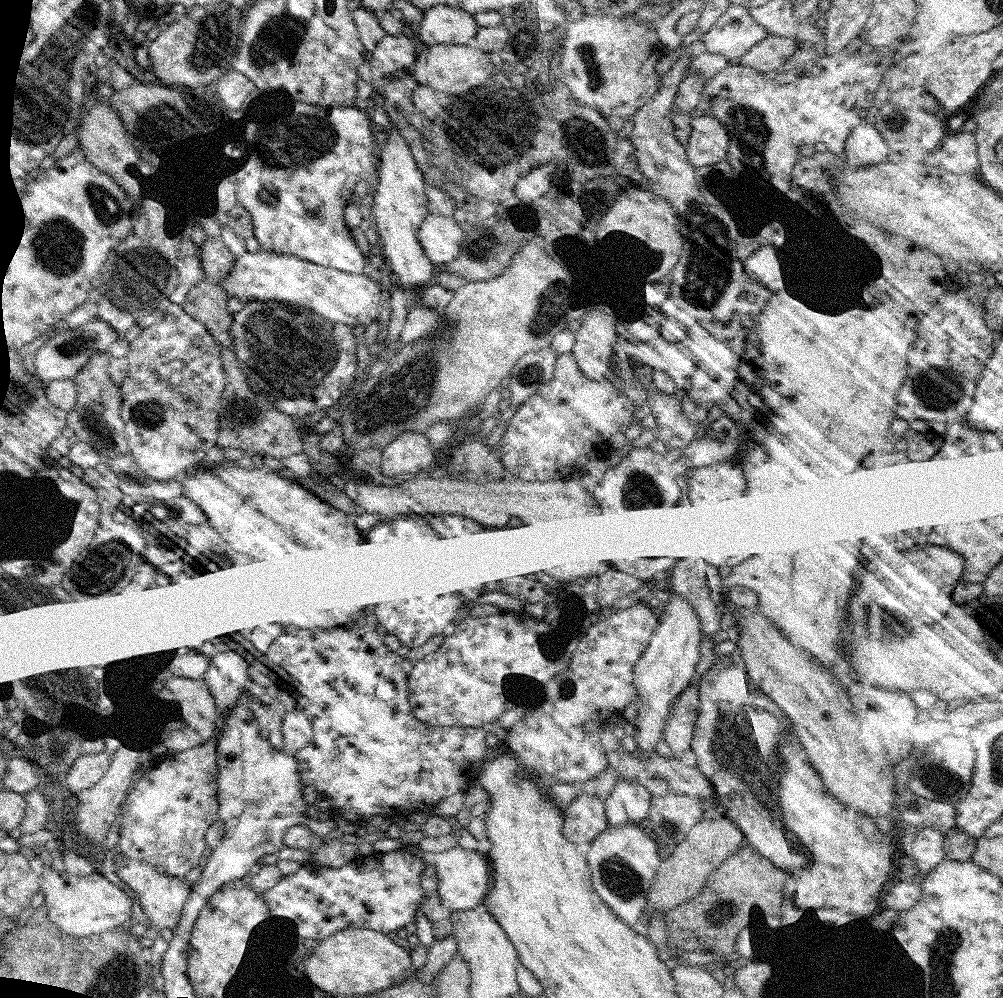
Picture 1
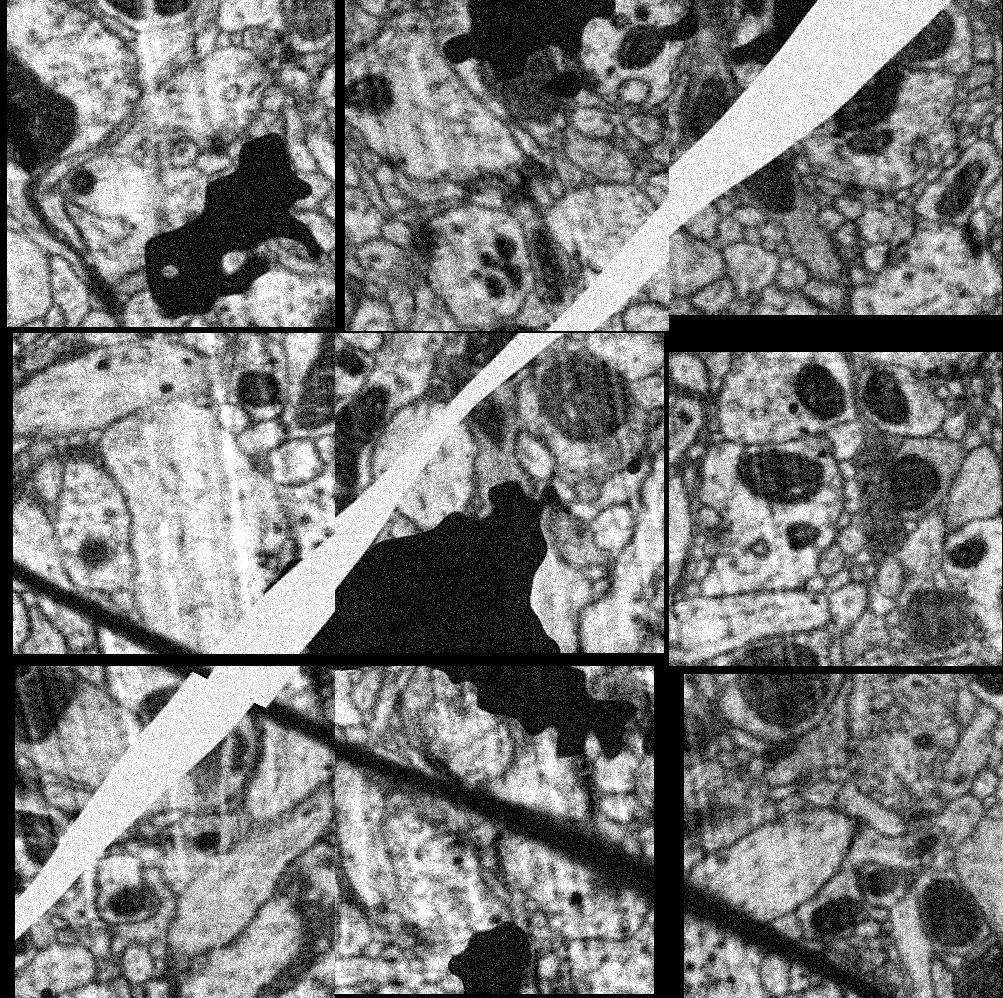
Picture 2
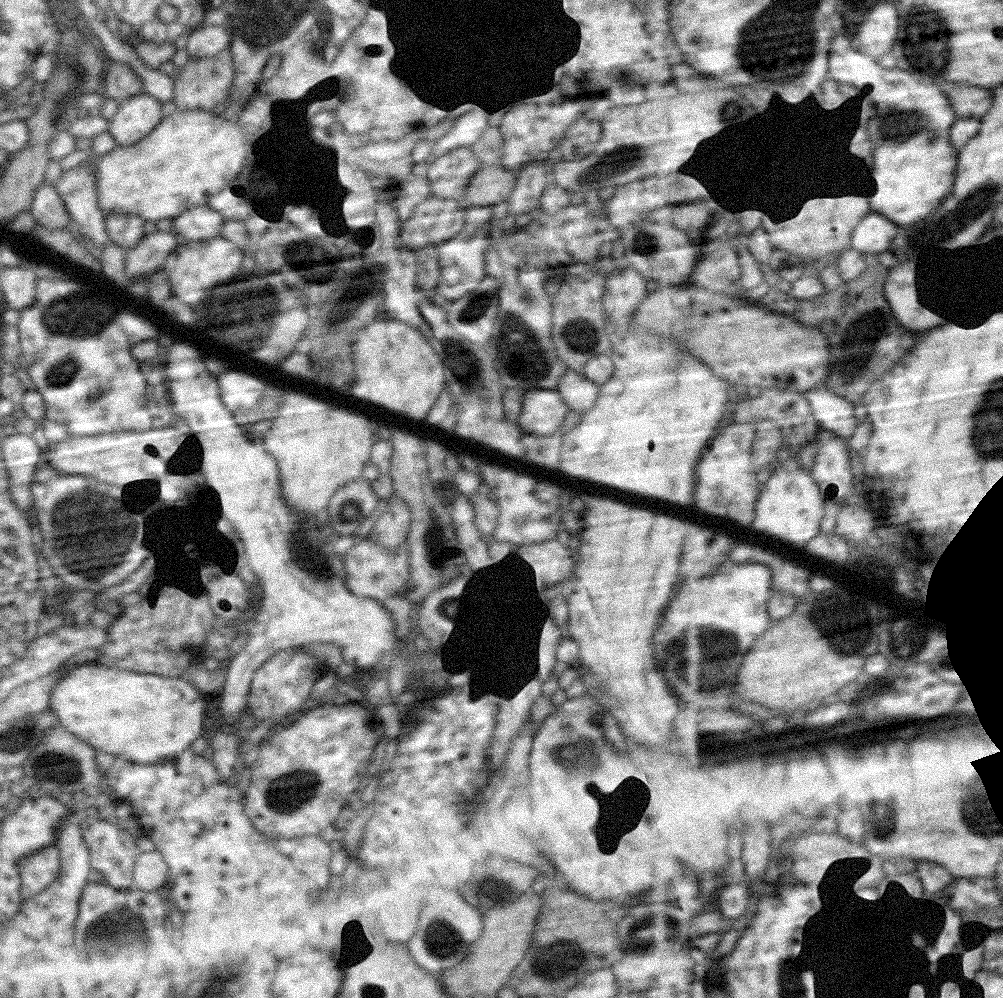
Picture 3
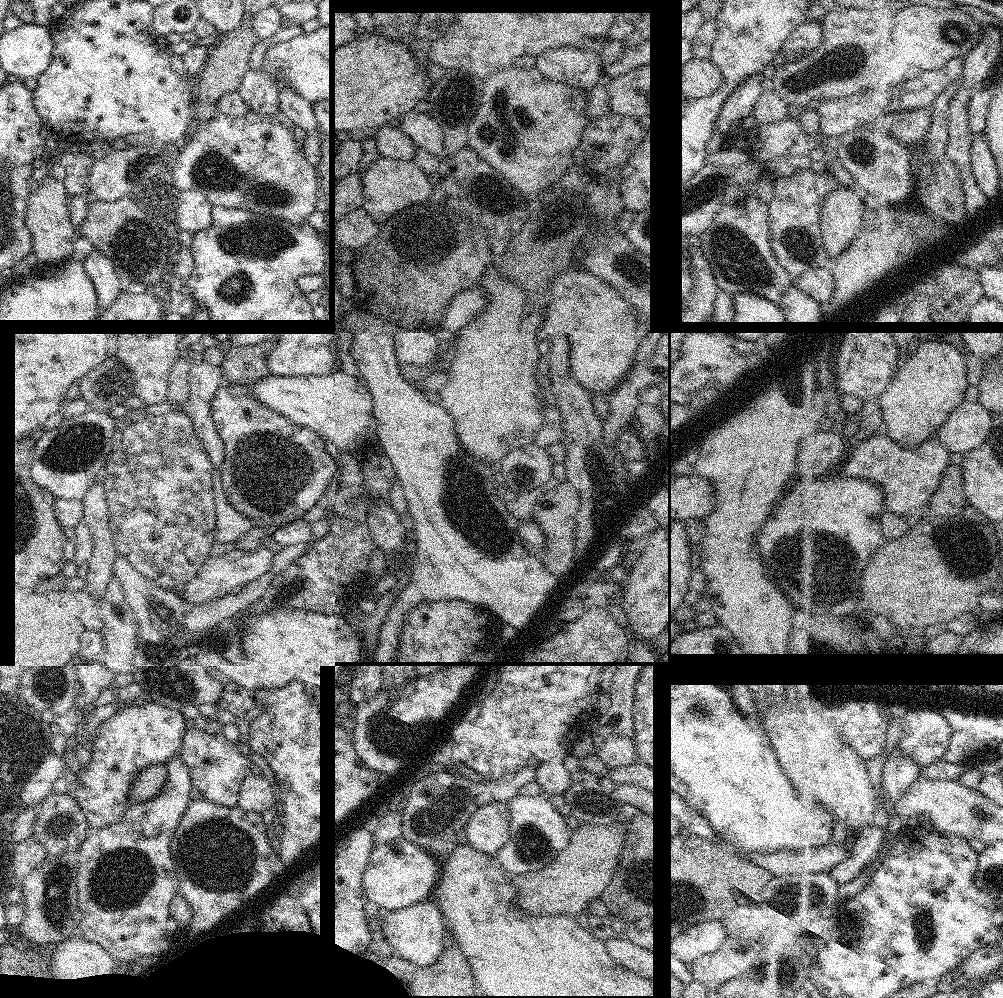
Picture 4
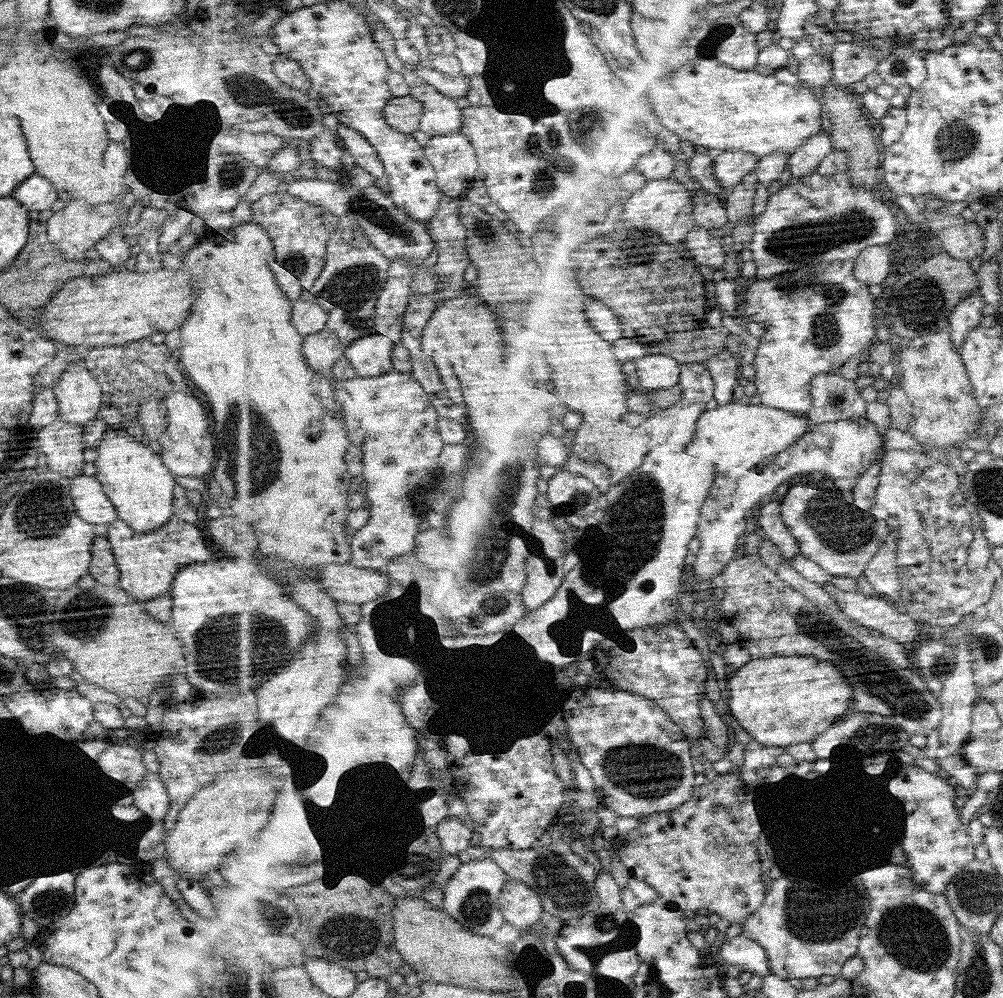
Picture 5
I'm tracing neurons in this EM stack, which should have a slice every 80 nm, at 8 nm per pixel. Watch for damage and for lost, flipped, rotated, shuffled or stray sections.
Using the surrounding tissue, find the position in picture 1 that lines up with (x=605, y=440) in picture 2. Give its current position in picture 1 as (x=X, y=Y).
(x=464, y=162)

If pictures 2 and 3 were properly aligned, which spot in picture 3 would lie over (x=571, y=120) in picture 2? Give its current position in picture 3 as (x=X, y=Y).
(x=230, y=41)

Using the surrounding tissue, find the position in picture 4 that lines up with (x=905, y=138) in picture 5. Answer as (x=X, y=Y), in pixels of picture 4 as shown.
(x=170, y=85)

